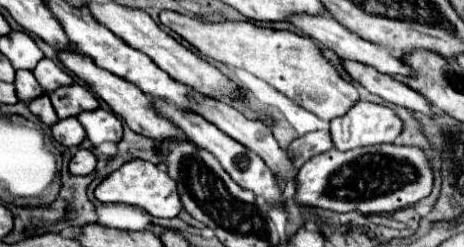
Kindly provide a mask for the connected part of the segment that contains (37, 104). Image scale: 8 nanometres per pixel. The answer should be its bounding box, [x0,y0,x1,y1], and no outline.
[28,93,58,125]

